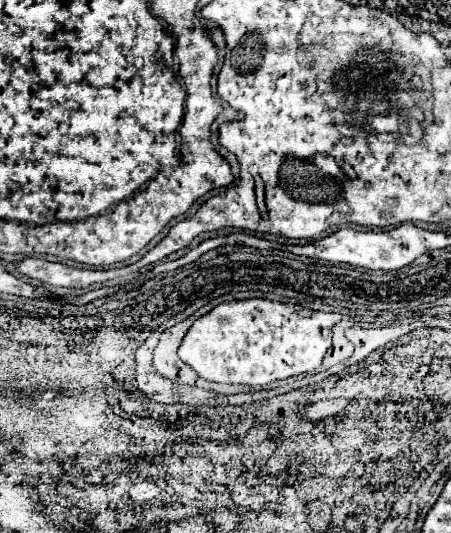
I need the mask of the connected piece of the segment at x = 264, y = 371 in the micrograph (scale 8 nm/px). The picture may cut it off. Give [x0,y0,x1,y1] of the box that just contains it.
[178,299,336,385]

